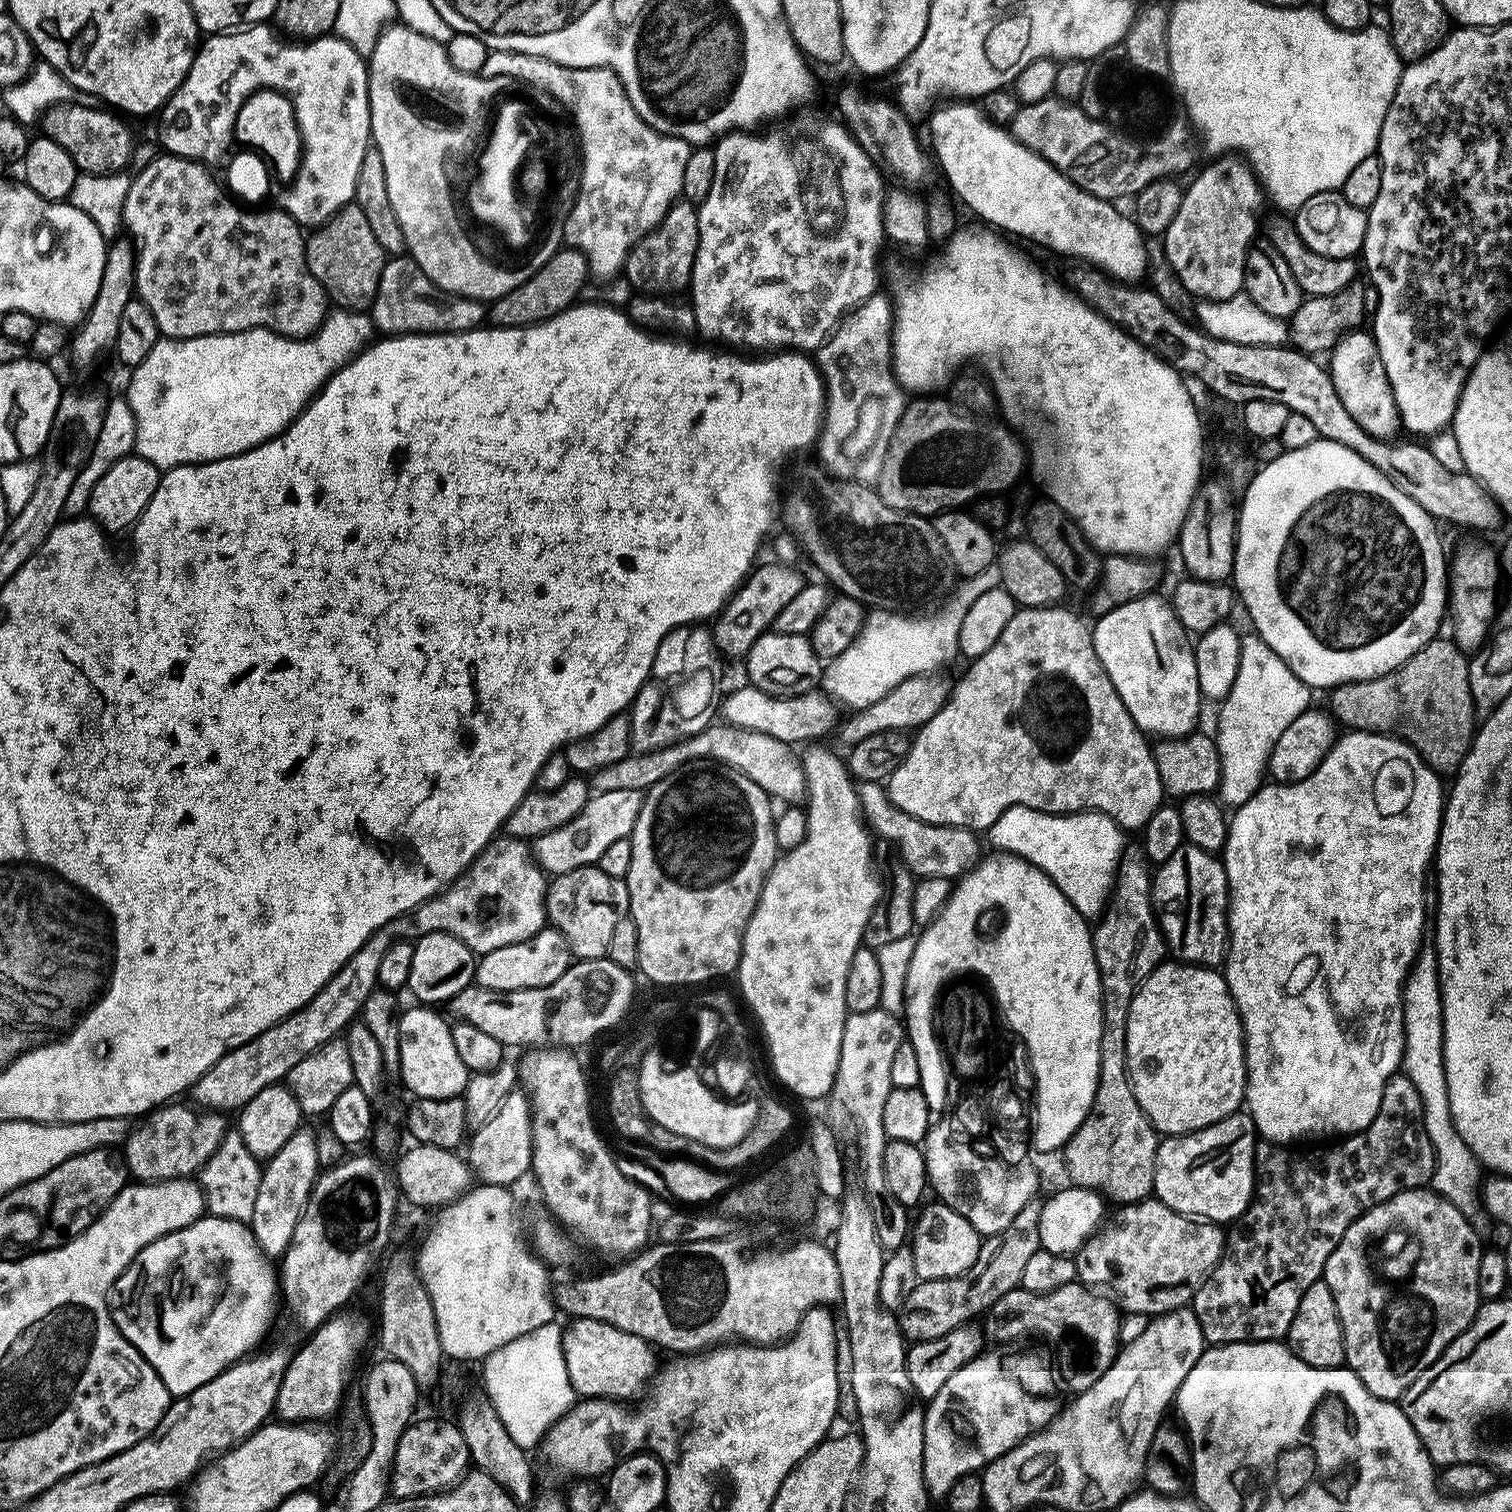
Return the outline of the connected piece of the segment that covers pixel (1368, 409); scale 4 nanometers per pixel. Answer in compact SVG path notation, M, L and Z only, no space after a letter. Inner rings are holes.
M1351 330L1345 332L1331 349L1332 364L1330 371L1332 381L1338 390L1338 398L1342 398L1342 406L1350 410L1350 418L1362 426L1371 436L1379 440L1395 437L1400 428L1400 412L1396 409L1394 394L1390 382L1386 378L1386 370L1382 366L1382 358L1376 349L1376 342L1368 330Z

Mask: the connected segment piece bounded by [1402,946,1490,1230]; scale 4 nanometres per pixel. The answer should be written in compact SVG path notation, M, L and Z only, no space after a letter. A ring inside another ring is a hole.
M1428 946L1421 951L1404 982L1404 1059L1402 1068L1414 1082L1424 1107L1426 1134L1436 1155L1436 1171L1430 1181L1431 1191L1448 1200L1477 1230L1484 1230L1490 1224L1490 1217L1478 1201L1478 1178L1482 1165L1476 1156L1462 1142L1462 1134L1452 1121L1450 1098L1444 1073L1444 1003L1440 1001L1440 967L1436 964L1435 947Z

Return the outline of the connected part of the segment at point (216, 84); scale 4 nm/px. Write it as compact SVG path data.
M261 22L212 34L199 45L186 78L158 113L160 140L165 153L197 162L208 162L211 158L212 140L228 140L232 154L259 150L268 162L288 160L304 152L301 164L271 165L270 196L276 199L275 207L279 211L288 213L297 224L312 230L332 219L345 204L353 203L362 158L370 150L372 139L368 69L365 57L335 34L298 42L302 44L276 40L271 48L268 40L274 39L276 32L268 26Z

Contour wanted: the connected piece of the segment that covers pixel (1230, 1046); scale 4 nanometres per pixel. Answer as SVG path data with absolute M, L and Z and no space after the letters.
M1162 962L1158 967L1154 969L1148 976L1144 977L1144 981L1141 982L1140 987L1136 989L1134 994L1134 1002L1130 1006L1130 1018L1128 1019L1128 1025L1126 1026L1126 1050L1128 1051L1128 1078L1132 1081L1132 1089L1134 1090L1134 1098L1138 1102L1138 1106L1143 1110L1148 1121L1151 1122L1153 1128L1157 1133L1167 1134L1169 1136L1184 1136L1187 1132L1197 1132L1202 1130L1206 1126L1210 1126L1214 1122L1218 1122L1222 1118L1226 1118L1230 1114L1241 1111L1242 1105L1246 1100L1246 1089L1248 1086L1248 1065L1244 1063L1244 1028L1240 1024L1240 1011L1236 1008L1236 1003L1233 1002L1232 996L1228 993L1228 984L1223 978L1223 975L1215 967L1212 966L1197 966L1195 964L1186 964L1183 962Z

